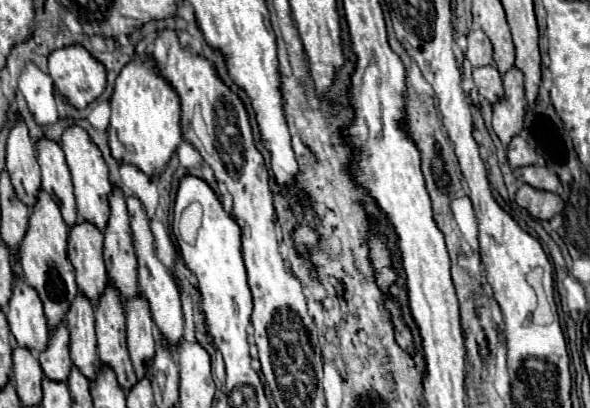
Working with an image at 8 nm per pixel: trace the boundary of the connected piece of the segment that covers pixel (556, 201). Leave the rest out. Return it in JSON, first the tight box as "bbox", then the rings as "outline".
{"bbox":[515,185,565,221],"outline":[[[521,185],[515,201],[519,207],[527,209],[539,221],[549,221],[553,215],[561,213],[565,207],[563,199],[557,193],[539,191],[539,189],[533,189],[531,185]]]}

